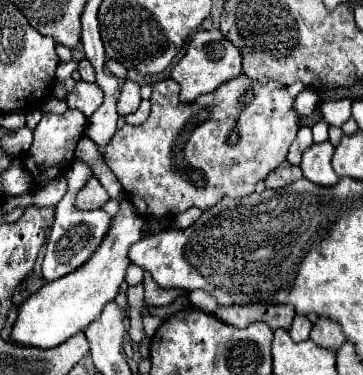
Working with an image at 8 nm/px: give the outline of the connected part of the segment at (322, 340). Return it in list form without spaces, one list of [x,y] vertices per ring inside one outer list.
[[[319,319],[315,325],[313,325],[313,331],[311,331],[311,341],[323,349],[331,349],[331,351],[337,351],[345,337],[341,333],[341,327],[339,323],[335,321],[329,321],[329,319]]]

